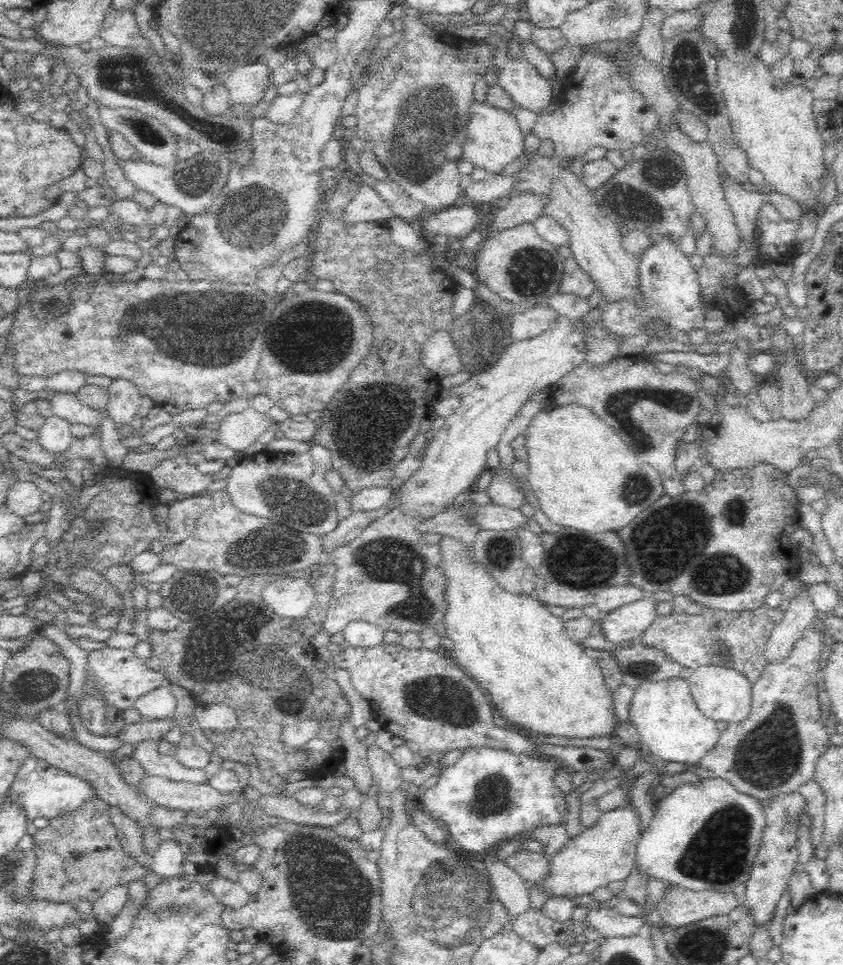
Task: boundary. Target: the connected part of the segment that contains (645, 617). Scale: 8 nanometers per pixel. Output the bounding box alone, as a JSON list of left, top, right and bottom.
[603,593,658,647]

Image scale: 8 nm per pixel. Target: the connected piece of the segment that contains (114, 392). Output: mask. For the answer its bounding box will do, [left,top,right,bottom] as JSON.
[107,379,141,441]

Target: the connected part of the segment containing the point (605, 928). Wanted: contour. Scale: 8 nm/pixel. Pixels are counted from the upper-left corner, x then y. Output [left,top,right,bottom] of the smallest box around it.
[585,907,645,939]

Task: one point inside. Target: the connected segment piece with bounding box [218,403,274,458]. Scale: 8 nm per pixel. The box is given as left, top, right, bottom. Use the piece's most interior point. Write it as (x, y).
(239, 430)

